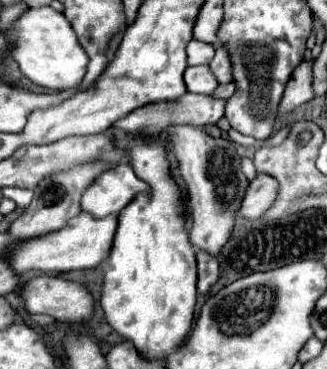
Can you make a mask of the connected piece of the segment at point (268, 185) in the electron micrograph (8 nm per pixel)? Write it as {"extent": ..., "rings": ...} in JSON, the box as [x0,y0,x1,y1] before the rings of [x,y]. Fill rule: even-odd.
{"extent":[239,174,279,220],"rings":[[[257,174],[255,180],[249,182],[247,194],[239,208],[239,214],[247,220],[261,218],[269,210],[271,202],[275,202],[277,194],[279,194],[279,184],[267,174]]]}

